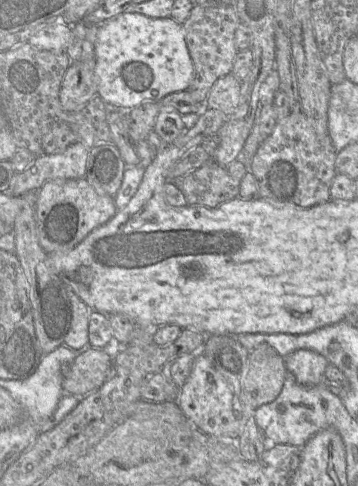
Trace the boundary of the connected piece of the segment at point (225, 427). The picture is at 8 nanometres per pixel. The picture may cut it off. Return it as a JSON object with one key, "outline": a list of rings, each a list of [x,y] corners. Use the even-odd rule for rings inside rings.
{"outline":[[[196,353],[191,372],[177,398],[186,418],[197,429],[216,438],[239,438],[241,423],[234,414],[233,399],[234,393],[224,377],[202,353]]]}

